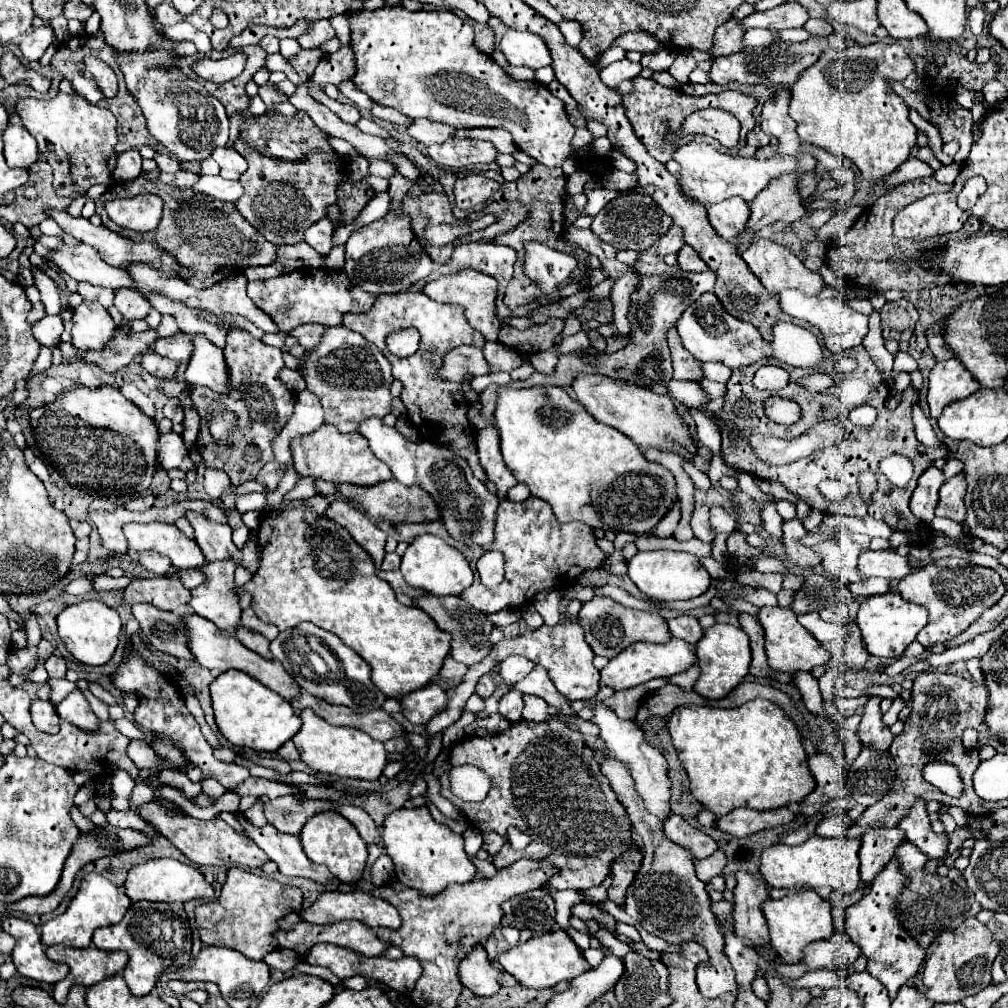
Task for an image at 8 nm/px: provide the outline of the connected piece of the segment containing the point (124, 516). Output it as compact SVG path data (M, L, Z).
M124 508L90 512L90 518L92 518L94 526L98 528L98 534L102 538L104 548L108 548L110 552L118 552L118 554L128 552L128 542L124 538L122 526L128 522L140 522L140 520L136 520L136 514L138 512L130 512Z

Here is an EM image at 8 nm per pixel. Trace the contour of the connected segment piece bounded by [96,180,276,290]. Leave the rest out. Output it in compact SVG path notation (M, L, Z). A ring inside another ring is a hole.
M158 180L158 196L164 200L162 220L156 230L150 230L146 234L138 234L134 230L120 228L114 224L104 210L106 194L96 198L96 214L102 218L102 224L120 236L132 238L132 240L150 240L156 242L162 250L170 252L182 266L192 268L194 276L186 280L198 290L210 288L212 284L224 280L224 274L232 270L244 270L250 266L266 266L276 260L276 246L270 244L254 226L250 226L242 214L236 210L234 204L216 200L212 196L194 192L192 188L174 188L166 186Z

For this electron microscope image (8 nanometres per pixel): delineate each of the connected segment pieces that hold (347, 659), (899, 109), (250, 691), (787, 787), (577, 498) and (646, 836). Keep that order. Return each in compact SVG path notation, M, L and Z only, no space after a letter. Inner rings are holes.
M310 622L280 632L276 640L270 642L270 650L272 656L282 662L282 666L296 678L296 682L306 692L320 700L326 700L328 704L348 706L354 712L372 712L376 708L382 708L386 700L386 696L370 680L370 666L354 650L350 650L336 634L326 632ZM308 636L316 636L320 644L326 648L324 658L318 652L314 652L308 644L302 644L302 640Z
M898 42L850 46L842 52L826 50L822 60L802 72L792 86L790 116L798 124L800 140L840 158L856 158L864 180L894 172L908 160L916 144L916 126L908 118L906 102L888 88L886 80L890 76L904 80L912 70L914 62Z
M228 670L220 674L210 684L214 716L220 734L238 748L252 748L258 752L274 752L284 742L292 740L292 736L300 728L300 720L294 708L282 700L276 692L268 690L264 684L258 684L248 674L238 670Z
M756 698L756 700L750 700L746 704L742 704L740 708L736 710L718 710L718 708L710 708L710 706L682 706L682 708L676 708L672 712L672 716L668 718L668 730L670 730L670 738L672 738L672 746L678 750L678 758L690 778L690 792L692 796L704 806L708 808L710 812L714 812L716 816L724 816L728 812L732 812L734 808L754 808L754 810L774 810L778 806L786 806L790 802L802 802L816 786L814 786L814 778L810 776L810 770L806 768L806 750L802 746L802 736L796 728L796 724L772 702L768 700L762 700L762 698Z
M534 386L522 390L502 388L496 404L496 426L502 438L502 456L510 472L518 482L526 484L530 492L550 504L560 524L582 522L590 528L602 528L612 532L648 534L666 516L666 512L678 502L676 482L668 468L650 462L626 440L622 432L598 424L580 402L572 400L564 388Z
M614 756L602 758L600 760L602 774L610 780L612 790L618 794L618 800L626 808L632 828L642 840L644 846L644 858L638 874L634 876L634 882L626 890L626 902L624 910L628 916L638 920L650 934L670 940L670 944L682 944L686 940L694 940L702 944L710 960L702 962L696 970L696 982L706 998L718 998L724 992L738 992L736 980L734 980L734 970L724 956L724 936L716 926L714 914L710 912L710 896L706 892L706 884L698 880L694 872L694 860L690 858L690 852L670 840L666 840L664 830L658 832L658 820L642 808L642 800L638 800L638 792L634 792L634 780L630 780L630 772L614 760ZM710 964L710 966L708 966Z

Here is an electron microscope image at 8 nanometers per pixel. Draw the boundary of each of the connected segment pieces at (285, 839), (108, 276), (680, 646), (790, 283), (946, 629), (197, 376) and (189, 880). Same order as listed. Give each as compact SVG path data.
M238 814L238 816L240 816L240 824L246 830L246 836L250 836L270 856L270 860L278 864L282 874L308 878L318 884L328 884L332 880L332 874L328 872L326 866L314 864L312 860L308 860L298 836L282 834L282 832L274 830L274 826L270 826L270 824L256 828L242 814Z
M62 244L52 256L48 256L50 260L54 260L62 272L66 272L68 276L76 278L76 280L86 280L94 286L104 286L104 288L136 288L136 282L132 280L132 276L126 272L126 268L116 268L106 264L98 250L86 244L80 244L78 248L70 250L66 244Z
M672 638L668 644L648 644L648 642L634 642L630 644L622 654L614 656L606 668L600 670L602 674L602 684L618 690L626 690L626 688L634 688L638 684L644 684L648 680L654 678L670 678L674 674L686 672L688 668L692 668L696 662L696 654L692 650L690 644L686 644L684 640Z
M756 240L746 252L742 252L742 258L744 262L748 264L748 268L760 278L760 282L764 284L764 288L770 292L770 294L780 294L782 290L786 288L796 288L804 294L820 294L822 288L824 288L824 280L818 272L810 272L800 258L796 258L790 250L778 246L776 242L772 240Z
M964 554L942 558L924 568L918 568L918 572L912 572L910 576L906 576L906 580L898 584L898 592L906 600L928 608L928 624L918 632L916 640L924 648L930 648L932 644L948 642L960 636L974 620L982 616L986 608L994 606L1006 594L1006 586L998 572L972 564L972 558Z
M194 336L194 356L188 362L184 380L192 386L208 386L216 394L232 390L228 382L228 366L220 348L214 348L204 336Z
M158 858L158 860L148 860L146 864L134 866L128 872L126 878L126 894L130 900L150 900L150 902L188 902L194 898L202 900L212 900L214 898L214 888L204 880L198 868L182 864L174 858Z

